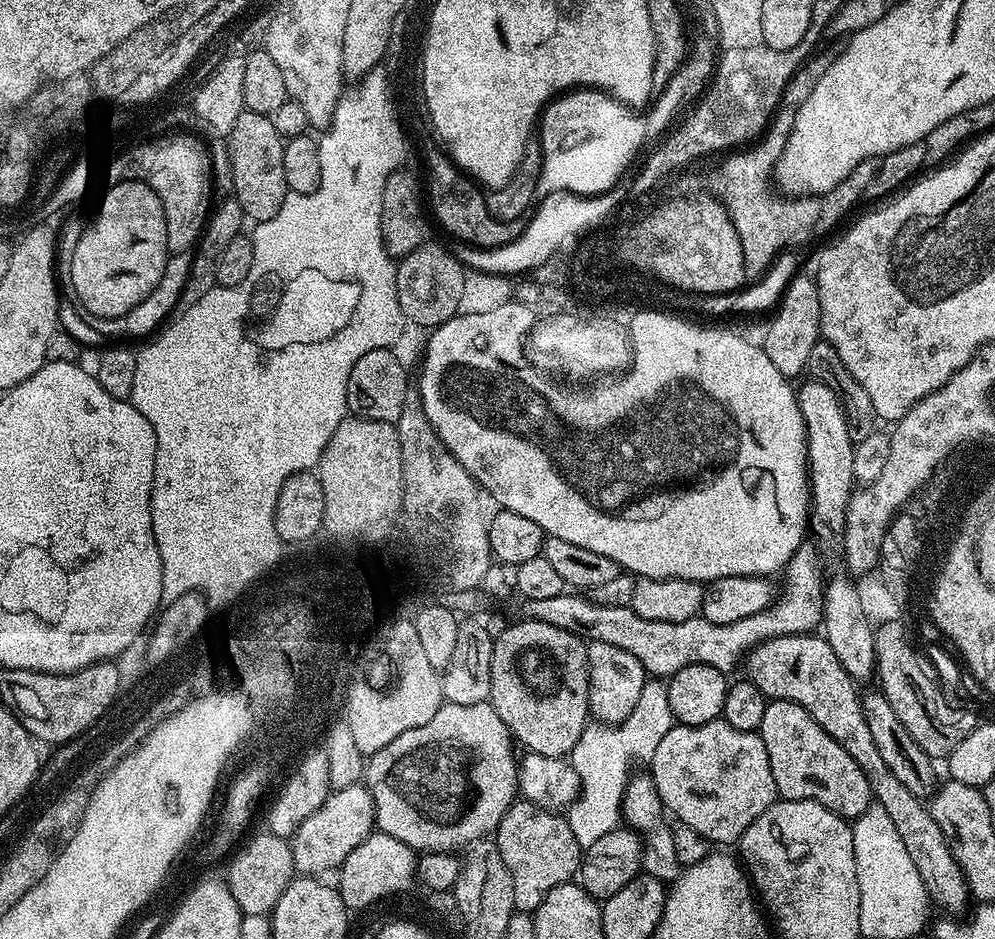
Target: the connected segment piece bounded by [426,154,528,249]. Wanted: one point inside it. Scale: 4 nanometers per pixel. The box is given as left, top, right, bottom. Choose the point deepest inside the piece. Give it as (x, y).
(459, 207)

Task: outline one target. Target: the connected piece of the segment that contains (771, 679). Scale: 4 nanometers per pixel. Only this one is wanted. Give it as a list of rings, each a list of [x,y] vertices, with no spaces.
[[[820,634],[806,636],[779,636],[764,640],[745,655],[742,661],[743,675],[754,686],[758,686],[769,701],[785,700],[802,706],[858,762],[862,774],[872,787],[875,803],[890,814],[890,822],[894,822],[894,830],[898,830],[898,838],[906,846],[906,854],[914,861],[915,868],[928,891],[928,899],[948,914],[960,914],[970,901],[968,883],[948,848],[942,830],[938,830],[938,822],[934,822],[931,811],[921,797],[910,794],[898,778],[882,762],[882,754],[878,742],[868,724],[864,711],[861,693],[856,693],[857,681],[850,678],[838,658],[834,658],[834,650],[830,650],[827,640]]]

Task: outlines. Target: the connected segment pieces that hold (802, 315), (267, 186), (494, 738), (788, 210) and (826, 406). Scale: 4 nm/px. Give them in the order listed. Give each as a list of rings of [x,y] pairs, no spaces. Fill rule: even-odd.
[[[793,275],[789,280],[784,295],[778,301],[772,321],[764,332],[762,347],[766,358],[774,362],[774,366],[783,376],[795,378],[800,371],[809,367],[808,359],[810,350],[814,350],[816,341],[820,335],[820,299],[818,298],[818,286],[811,275]]]
[[[245,111],[238,114],[238,122],[227,133],[228,164],[232,167],[232,188],[245,217],[259,222],[274,218],[278,206],[288,196],[286,174],[282,174],[282,154],[285,137],[278,134],[271,115]]]
[[[447,702],[441,704],[438,714],[434,714],[434,718],[430,718],[430,722],[426,722],[426,726],[414,726],[414,730],[406,730],[406,734],[398,734],[398,738],[394,738],[394,742],[390,742],[390,746],[382,746],[382,750],[367,757],[362,780],[368,789],[373,808],[376,811],[375,827],[381,832],[390,834],[390,838],[398,838],[398,842],[410,846],[420,854],[425,852],[455,853],[465,846],[471,846],[476,841],[485,839],[489,834],[495,833],[500,819],[518,796],[518,756],[517,753],[512,753],[512,744],[514,745],[512,733],[504,725],[502,718],[498,718],[491,703],[485,702],[474,706],[458,706]]]
[[[784,102],[779,105],[775,113],[779,114],[780,120],[772,117],[771,121],[776,124],[776,128],[769,124],[767,128],[772,131],[772,136],[764,132],[768,140],[760,136],[752,144],[756,152],[753,152],[748,146],[744,148],[748,154],[748,156],[744,156],[744,160],[731,160],[729,155],[725,155],[720,160],[725,166],[724,180],[727,180],[722,195],[725,198],[725,204],[729,206],[728,217],[732,220],[734,230],[738,234],[738,242],[742,242],[744,279],[748,282],[759,280],[772,267],[773,260],[781,252],[791,249],[792,243],[803,232],[811,233],[818,222],[818,203],[813,197],[789,198],[787,195],[777,194],[775,191],[772,193],[768,189],[771,185],[773,187],[776,163],[782,158],[784,147],[790,138],[790,130],[794,130],[796,108]],[[756,208],[764,208],[764,212],[756,212]]]
[[[809,379],[809,384],[804,384],[796,392],[796,402],[804,419],[804,430],[808,434],[808,482],[810,485],[810,528],[816,531],[820,540],[828,540],[832,536],[832,528],[828,524],[841,523],[844,506],[848,503],[849,496],[854,491],[852,478],[852,450],[854,442],[848,434],[848,423],[844,412],[840,408],[840,400],[836,392],[828,384],[819,379]]]

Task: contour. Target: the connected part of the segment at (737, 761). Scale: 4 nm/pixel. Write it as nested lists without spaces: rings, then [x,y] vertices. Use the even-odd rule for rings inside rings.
[[[722,718],[705,724],[677,723],[658,742],[650,767],[661,805],[672,811],[679,823],[698,830],[716,846],[735,845],[746,826],[778,799],[770,758],[759,731],[734,730]]]

